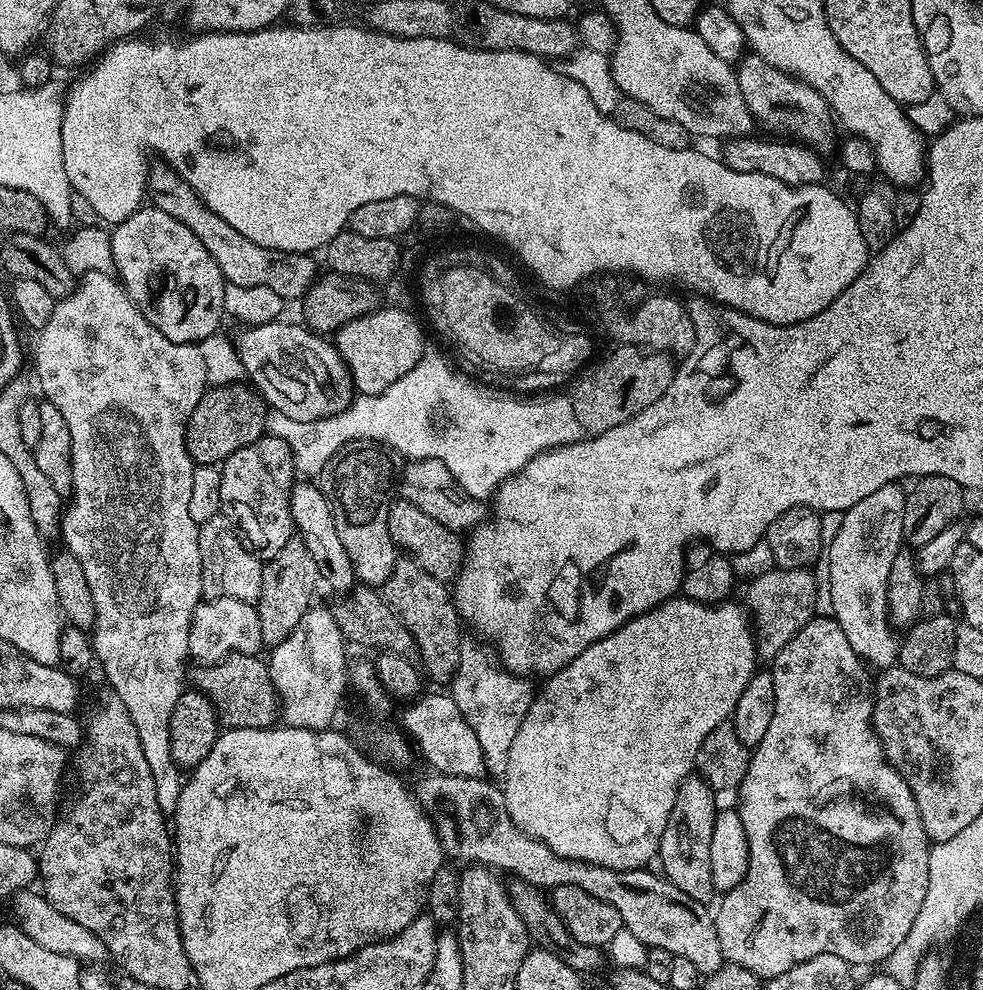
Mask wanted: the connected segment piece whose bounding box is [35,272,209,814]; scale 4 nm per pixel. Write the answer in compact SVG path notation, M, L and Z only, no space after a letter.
M86 272L79 277L78 283L69 296L57 299L54 306L54 314L50 314L50 322L46 322L46 326L41 330L36 339L36 380L40 383L40 388L44 391L43 399L49 404L58 406L58 410L62 414L62 418L66 418L66 426L70 426L70 442L72 443L72 495L67 501L66 507L62 512L62 541L63 547L74 554L74 558L78 558L78 562L82 562L82 571L86 574L86 583L90 585L90 594L94 594L94 610L96 611L96 626L91 633L91 645L98 664L104 667L104 676L108 679L107 687L116 693L118 698L122 698L122 706L126 706L126 710L130 714L130 718L134 722L134 727L138 730L138 742L142 742L142 754L146 754L146 763L150 766L150 774L154 774L154 794L158 794L158 806L165 814L175 813L178 806L178 798L180 791L184 789L184 780L182 779L182 770L174 762L174 754L172 753L172 731L170 730L170 714L174 714L174 706L178 706L178 698L186 691L184 684L184 660L189 659L188 643L190 642L190 626L192 625L192 615L194 610L200 604L204 596L204 587L202 586L202 550L198 546L198 534L200 533L200 525L194 522L194 518L190 518L190 482L192 481L192 469L194 467L190 454L186 450L186 434L184 433L184 421L194 410L194 406L198 406L198 402L204 397L206 389L209 387L208 375L206 374L206 366L204 359L200 353L199 347L195 344L183 344L182 342L170 342L170 338L166 338L166 334L162 334L162 330L158 330L152 323L144 317L142 310L138 310L138 306L133 300L125 294L119 283L107 272Z

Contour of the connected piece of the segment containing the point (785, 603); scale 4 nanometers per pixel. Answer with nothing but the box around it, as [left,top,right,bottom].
[745,568,816,661]

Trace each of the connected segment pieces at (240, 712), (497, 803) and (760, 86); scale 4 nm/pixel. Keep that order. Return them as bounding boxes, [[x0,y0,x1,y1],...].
[[195,653,280,729],[414,774,726,974],[735,54,837,154]]

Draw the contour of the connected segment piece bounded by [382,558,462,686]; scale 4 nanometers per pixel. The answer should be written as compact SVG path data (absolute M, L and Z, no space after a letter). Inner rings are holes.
M400 558L383 584L382 595L384 601L396 611L398 618L406 622L406 630L410 630L416 643L423 675L427 679L429 676L436 683L433 685L447 685L458 670L462 643L462 621L449 585L434 578L434 574L426 574L424 567L415 558Z

